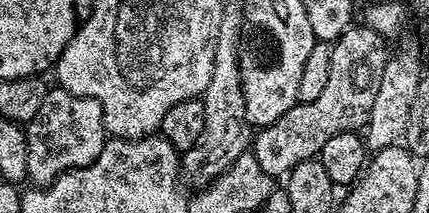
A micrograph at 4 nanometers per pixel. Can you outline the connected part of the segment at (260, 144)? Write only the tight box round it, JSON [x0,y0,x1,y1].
[253,26,389,178]

